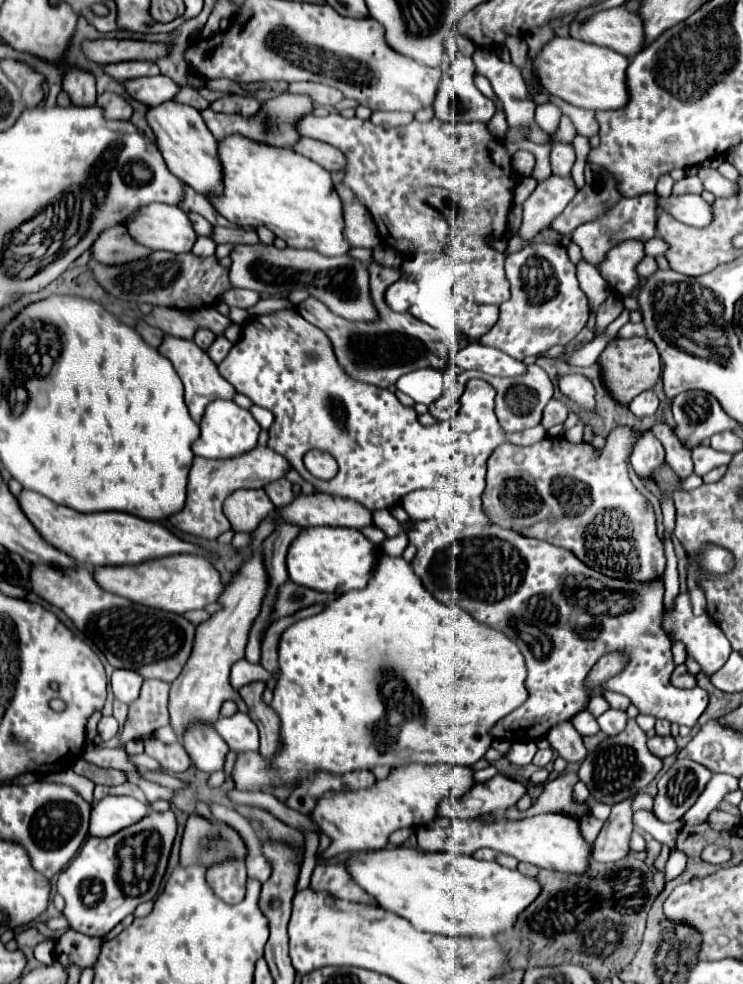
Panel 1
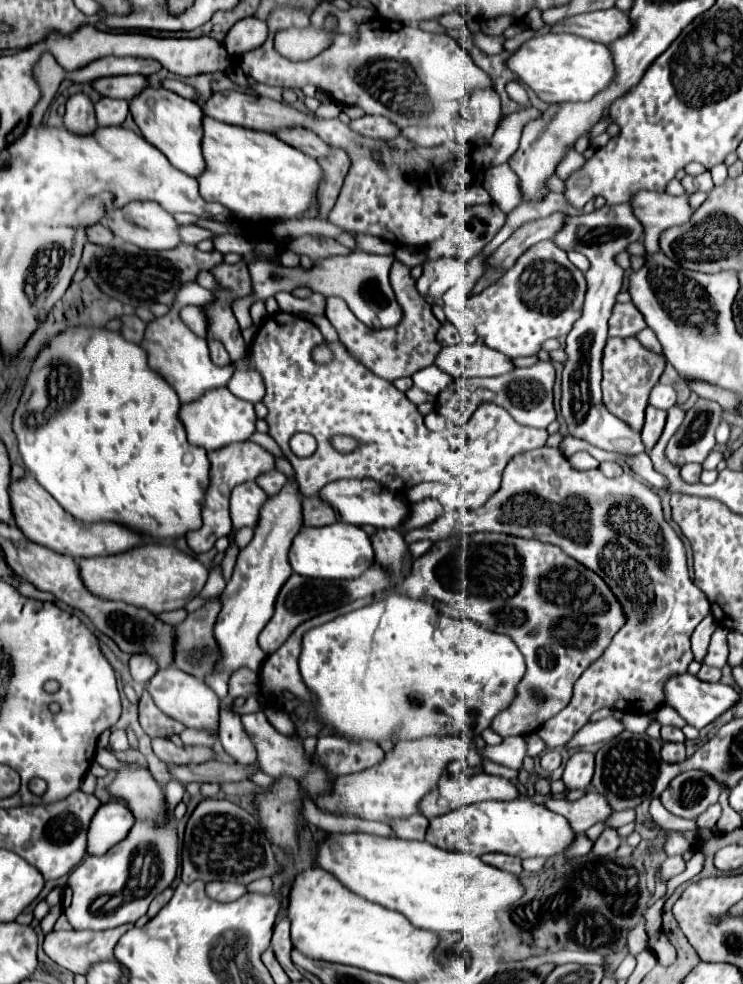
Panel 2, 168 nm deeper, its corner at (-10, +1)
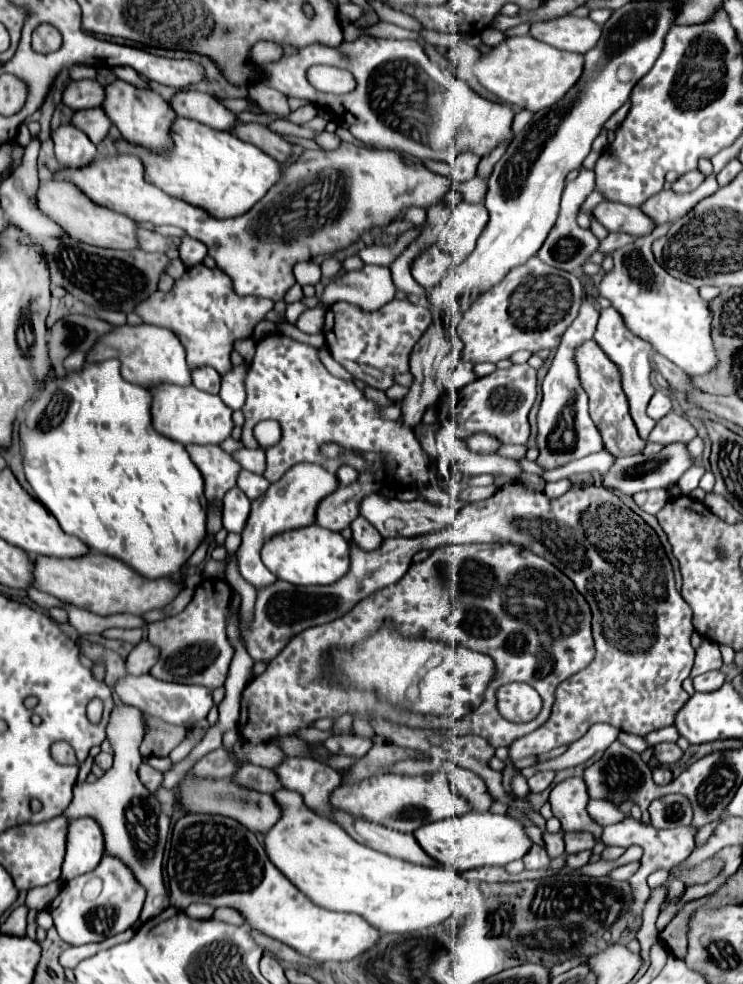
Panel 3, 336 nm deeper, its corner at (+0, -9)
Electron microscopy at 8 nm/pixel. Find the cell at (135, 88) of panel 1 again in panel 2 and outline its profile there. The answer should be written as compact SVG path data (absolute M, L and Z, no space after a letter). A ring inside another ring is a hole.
M114 75L114 77L104 77L92 81L92 87L112 99L126 99L130 101L134 95L138 95L146 87L146 77L142 75Z

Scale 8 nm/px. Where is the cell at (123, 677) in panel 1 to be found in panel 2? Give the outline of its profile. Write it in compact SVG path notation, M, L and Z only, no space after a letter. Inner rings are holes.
M132 655L130 657L130 675L134 681L138 683L148 683L148 679L152 679L152 675L158 671L156 661L148 659L148 655Z

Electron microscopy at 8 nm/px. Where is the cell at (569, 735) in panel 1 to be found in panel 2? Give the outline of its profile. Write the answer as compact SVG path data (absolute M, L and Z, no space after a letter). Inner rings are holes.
M576 751L564 767L562 781L570 791L572 789L588 791L592 775L594 775L594 755L588 751Z

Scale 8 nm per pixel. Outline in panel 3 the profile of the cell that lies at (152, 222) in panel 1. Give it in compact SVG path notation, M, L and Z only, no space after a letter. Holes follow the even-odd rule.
M42 181L36 199L40 209L48 217L52 217L70 237L80 239L82 243L106 249L122 249L122 251L140 249L136 237L138 225L128 215L94 205L80 189L74 189L74 185L70 185L68 181Z

